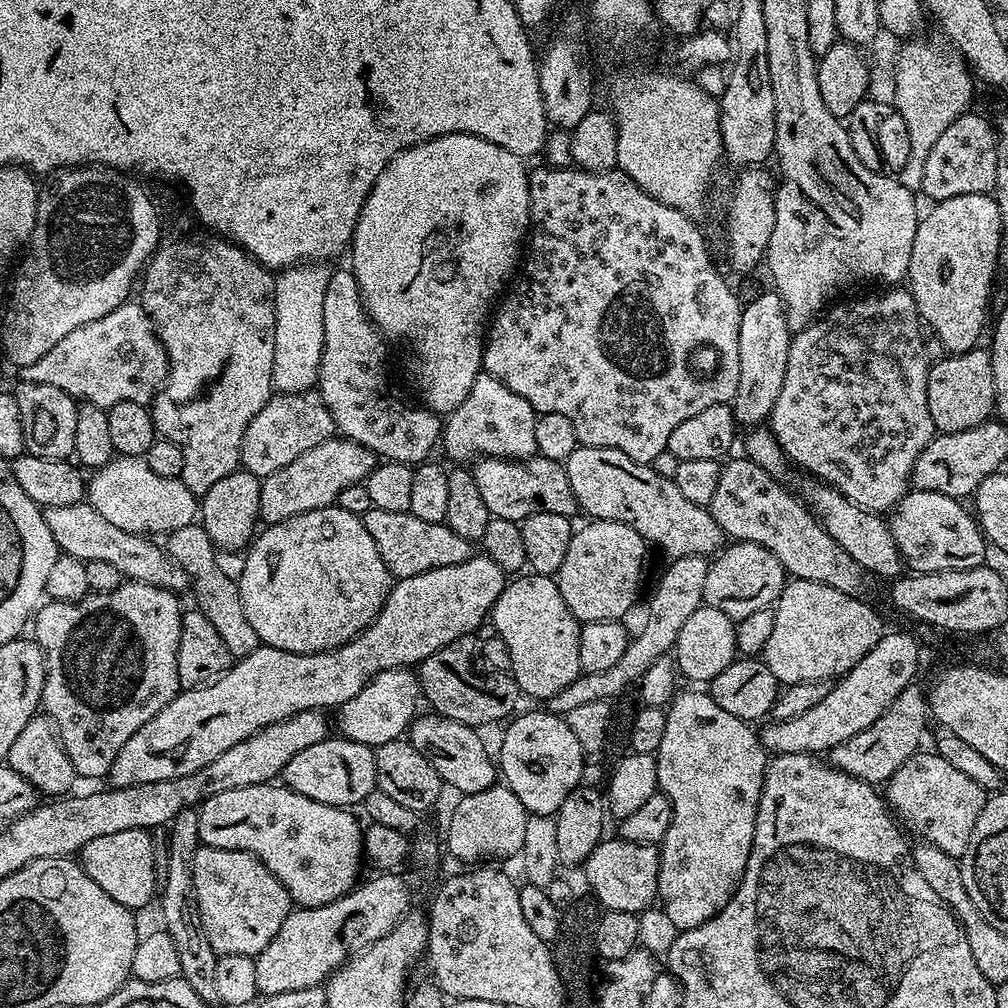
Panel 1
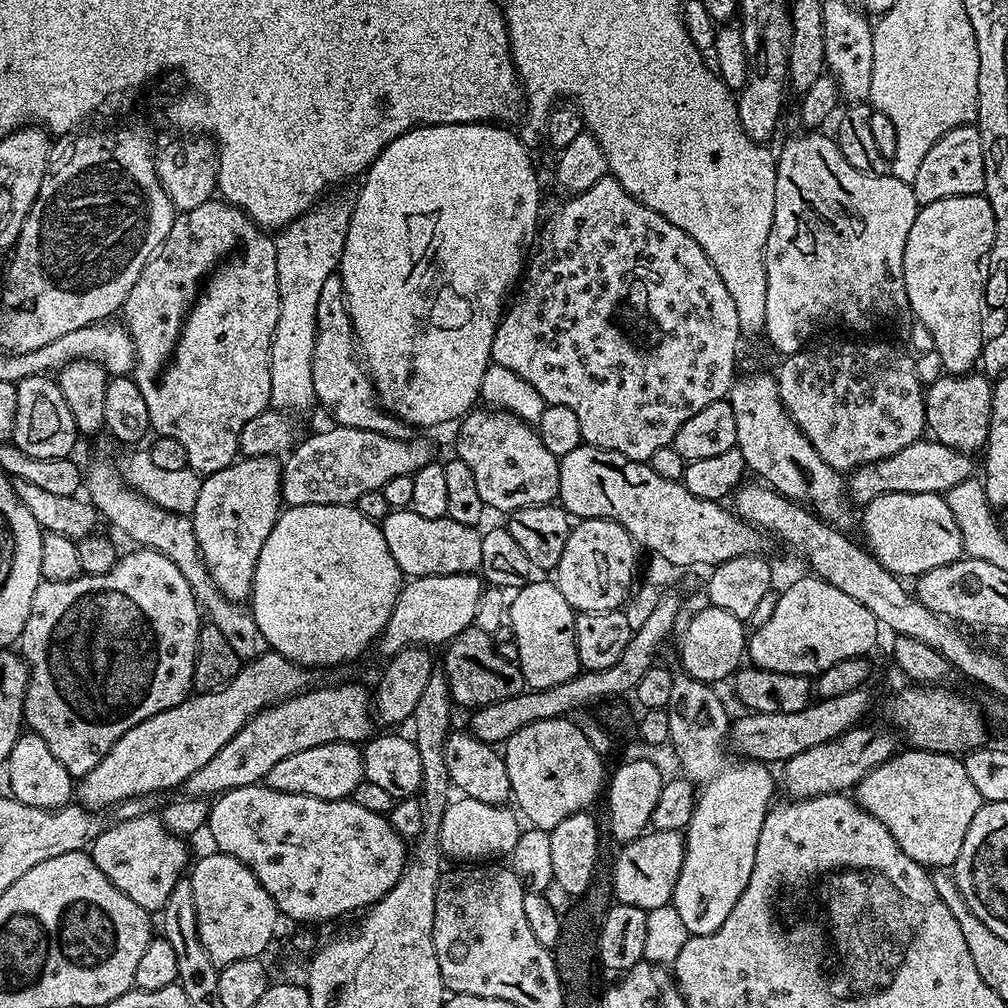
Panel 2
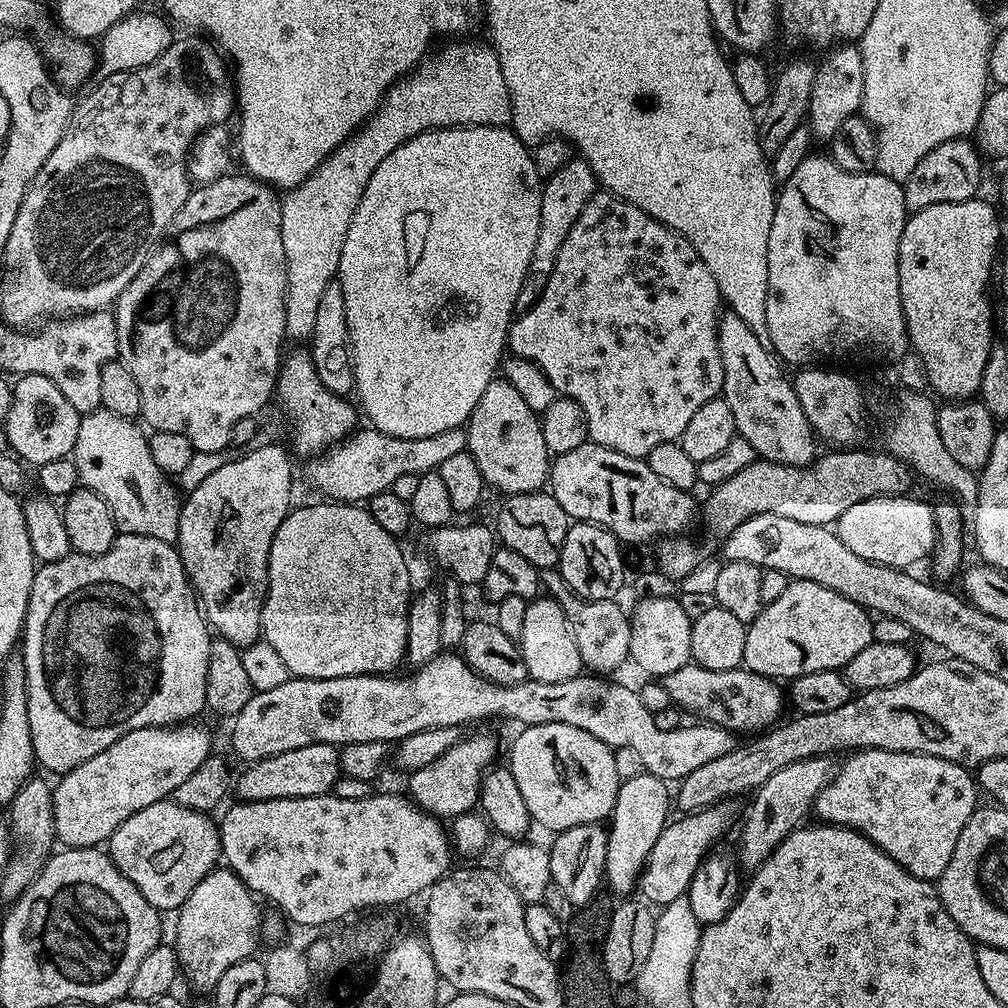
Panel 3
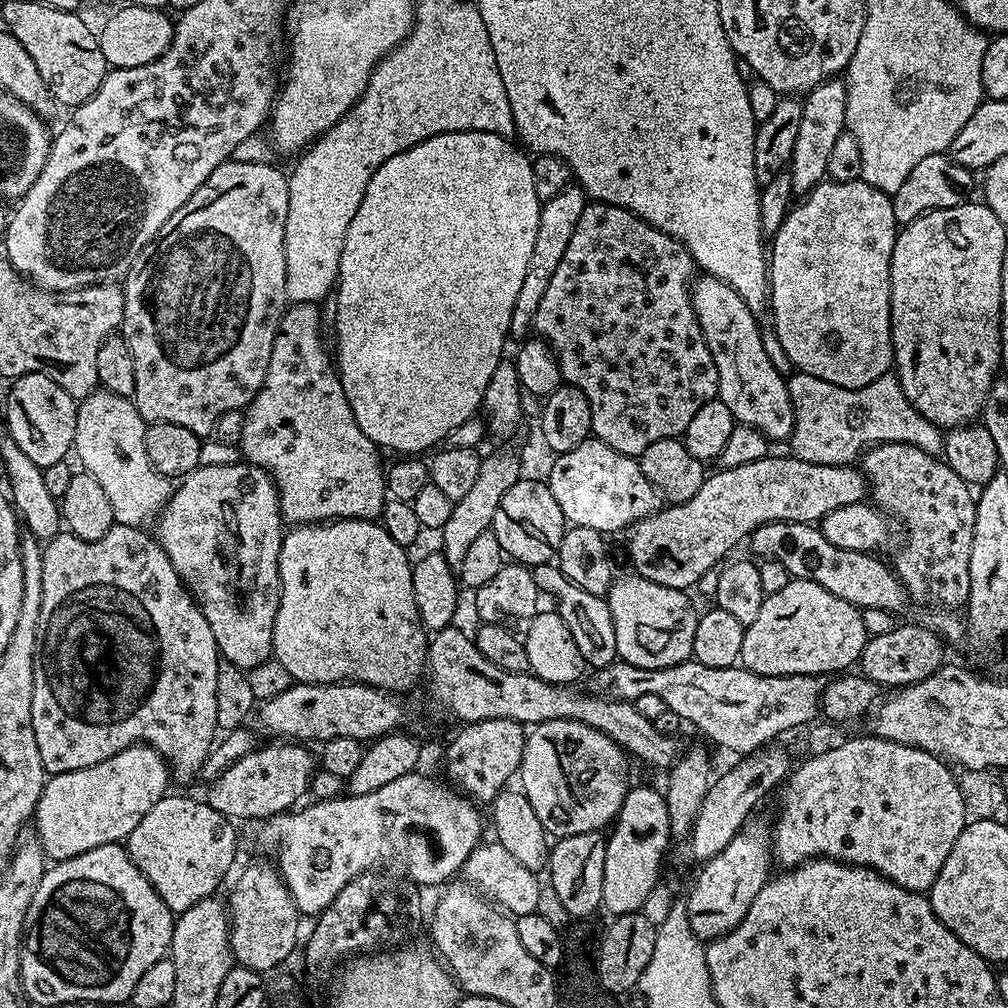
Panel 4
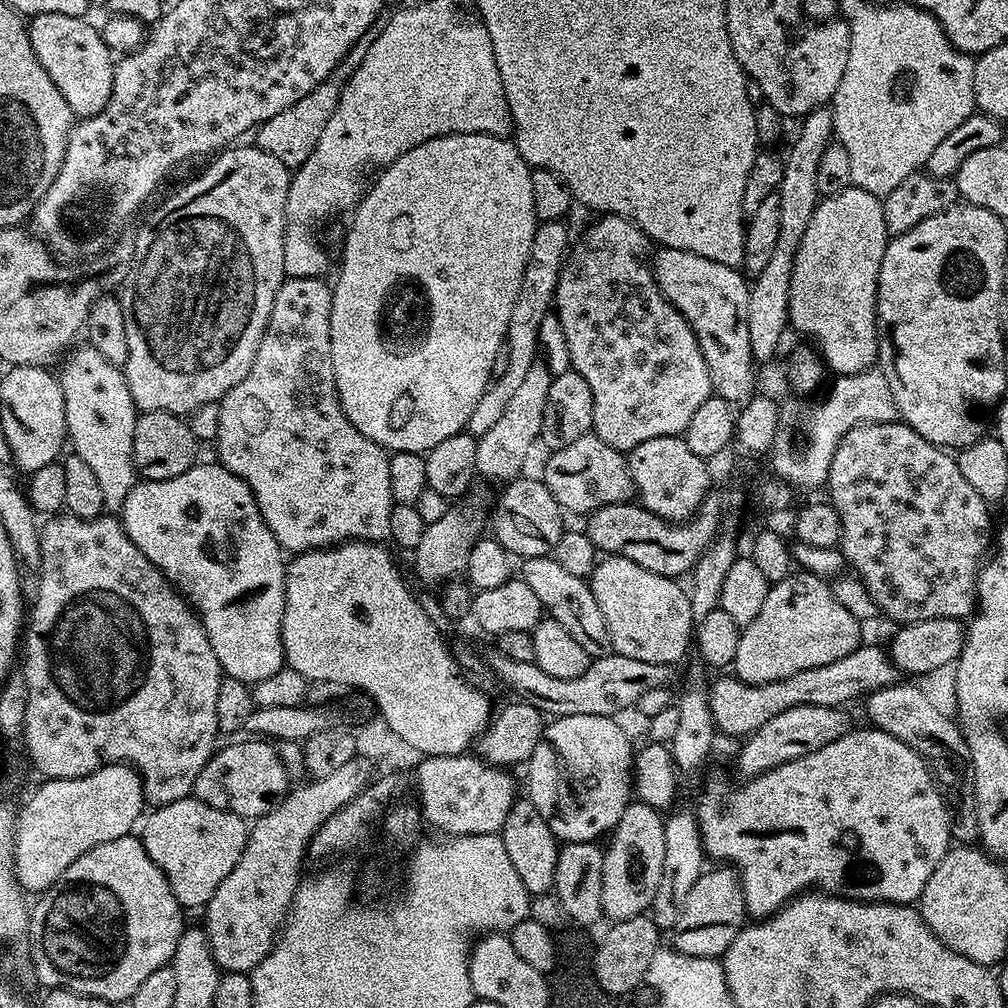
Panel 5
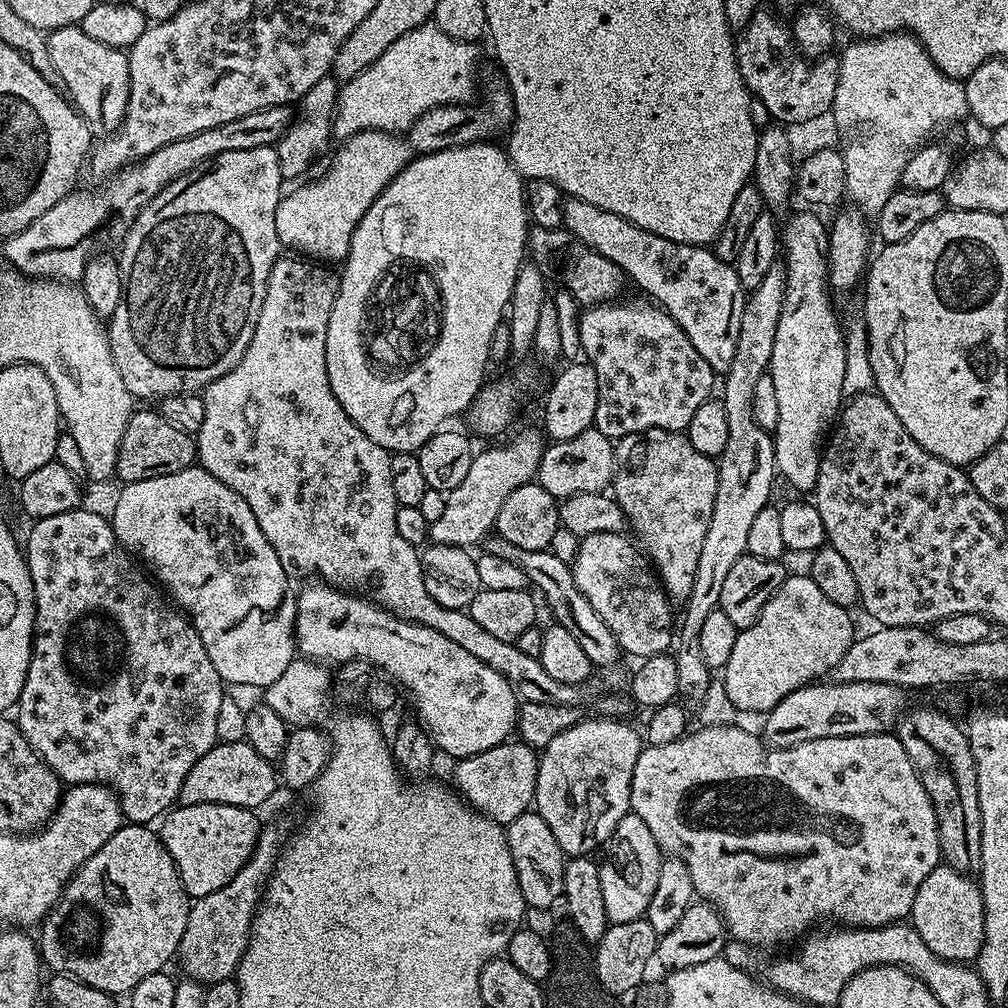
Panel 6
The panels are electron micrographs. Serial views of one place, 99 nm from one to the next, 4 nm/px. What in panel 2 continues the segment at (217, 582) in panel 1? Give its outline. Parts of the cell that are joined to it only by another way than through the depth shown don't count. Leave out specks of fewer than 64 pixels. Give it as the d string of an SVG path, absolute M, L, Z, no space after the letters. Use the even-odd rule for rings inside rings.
M96 464L86 472L86 493L87 499L96 507L97 513L104 516L124 536L133 540L133 545L153 548L155 552L166 554L178 570L182 570L182 578L190 582L196 599L207 619L222 634L226 634L226 642L230 642L234 654L238 654L241 662L257 660L264 652L269 651L266 637L262 630L258 630L258 622L254 622L251 611L239 603L227 600L220 593L216 583L210 578L210 570L204 565L202 554L198 550L198 538L194 538L194 526L191 515L179 516L176 512L162 510L154 502L150 502L145 496L133 492L131 488L118 475L118 468L113 464Z

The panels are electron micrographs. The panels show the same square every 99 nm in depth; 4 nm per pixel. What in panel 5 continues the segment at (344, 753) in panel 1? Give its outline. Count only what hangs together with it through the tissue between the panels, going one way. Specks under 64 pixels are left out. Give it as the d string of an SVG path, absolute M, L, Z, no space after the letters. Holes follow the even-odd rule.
M252 738L248 741L249 744L217 747L206 766L202 766L202 774L198 774L195 799L215 808L226 808L245 818L259 818L288 795L288 772L284 769L279 754L271 748L273 745L264 738Z

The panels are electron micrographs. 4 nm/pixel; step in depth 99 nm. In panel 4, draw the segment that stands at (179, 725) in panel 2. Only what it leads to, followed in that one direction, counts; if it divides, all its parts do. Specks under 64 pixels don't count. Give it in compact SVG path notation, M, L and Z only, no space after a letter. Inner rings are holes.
M132 744L126 750L122 750L118 753L117 756L106 758L106 762L102 762L98 766L86 766L83 772L67 772L66 774L58 774L57 776L45 779L44 789L42 790L40 801L34 813L34 825L36 824L34 836L35 839L40 841L40 845L44 847L47 859L52 862L69 860L78 854L82 854L86 850L94 850L99 844L121 843L121 841L132 833L132 828L138 826L138 822L148 813L150 806L154 806L169 791L167 784L164 783L164 776L166 780L167 772L168 763L158 756L154 749L148 747L146 744Z

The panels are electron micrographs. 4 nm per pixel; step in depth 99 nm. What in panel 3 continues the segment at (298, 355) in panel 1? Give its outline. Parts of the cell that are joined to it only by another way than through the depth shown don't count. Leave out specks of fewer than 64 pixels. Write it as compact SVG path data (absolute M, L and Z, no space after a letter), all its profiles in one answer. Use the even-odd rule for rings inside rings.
M452 42L449 48L444 48L440 53L429 55L427 59L416 65L407 76L396 81L389 88L380 107L349 136L348 141L340 144L325 158L314 171L312 171L305 180L297 188L291 189L283 197L280 213L282 214L282 250L286 250L286 282L288 289L286 290L286 333L296 340L311 337L314 330L314 318L318 315L318 301L322 298L322 293L326 291L326 286L330 286L332 280L337 279L340 270L340 259L342 258L342 242L346 242L346 230L350 230L350 218L354 218L354 210L358 210L358 202L362 202L362 190L366 190L366 182L370 182L370 174L374 174L374 170L378 170L378 165L384 161L390 154L394 154L394 150L398 150L398 146L402 146L410 138L414 138L423 132L433 132L435 128L503 128L511 125L512 122L512 103L510 102L510 90L506 86L506 78L502 78L502 66L498 62L496 52L492 48L491 43L484 44L464 44L468 42Z

